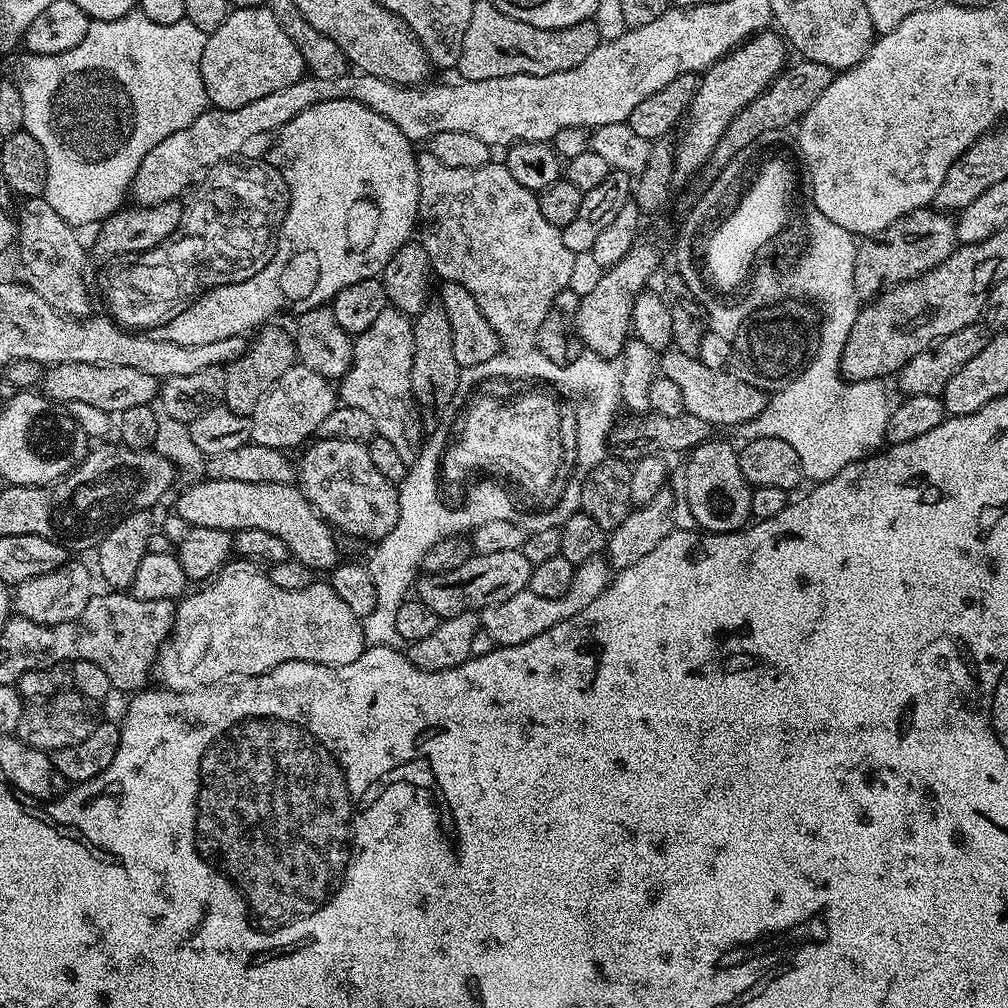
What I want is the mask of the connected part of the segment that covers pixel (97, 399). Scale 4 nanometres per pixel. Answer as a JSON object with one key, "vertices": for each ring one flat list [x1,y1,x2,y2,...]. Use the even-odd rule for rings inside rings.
{"vertices":[[66,362,51,365,42,381,43,395,61,406,70,402,86,402,98,410,119,414,130,410,130,406,152,404,157,399,161,381,154,374,133,370,130,366,94,366,86,362]]}

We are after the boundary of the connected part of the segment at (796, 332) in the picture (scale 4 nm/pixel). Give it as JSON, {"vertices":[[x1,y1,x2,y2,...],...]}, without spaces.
{"vertices":[[804,302,769,304,767,308,760,309,749,320,744,321,736,336,738,344,732,344,732,359,730,361,736,379,755,388,760,388,766,394,776,394,779,393,776,392,779,388,780,391,787,389,788,385,803,373,812,361,812,357,816,355,816,345,820,343,818,316]]}

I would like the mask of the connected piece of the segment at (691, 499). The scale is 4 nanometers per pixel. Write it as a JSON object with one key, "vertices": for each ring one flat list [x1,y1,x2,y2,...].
{"vertices":[[710,438,687,453,688,469,683,469,686,480,686,499,693,512,695,523,705,533,739,532,749,523,752,511,752,488,742,474,739,451,724,440]]}

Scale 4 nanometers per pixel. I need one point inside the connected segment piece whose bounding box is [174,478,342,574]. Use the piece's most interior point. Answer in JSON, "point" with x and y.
{"point":[282,509]}

